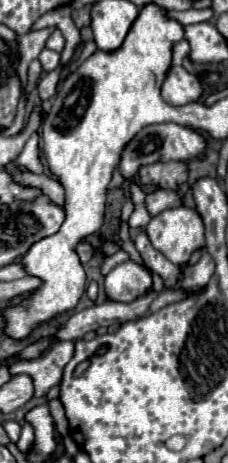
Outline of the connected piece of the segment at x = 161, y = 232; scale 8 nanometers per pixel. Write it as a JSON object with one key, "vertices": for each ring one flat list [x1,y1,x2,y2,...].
{"vertices":[[174,206,156,214,146,226,146,234,156,250,170,262,184,264,196,248,204,246,204,224,196,208]]}

